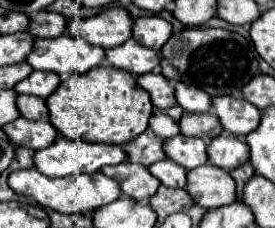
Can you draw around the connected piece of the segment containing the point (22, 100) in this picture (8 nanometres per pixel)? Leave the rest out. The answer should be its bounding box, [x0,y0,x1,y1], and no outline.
[16,95,50,121]

